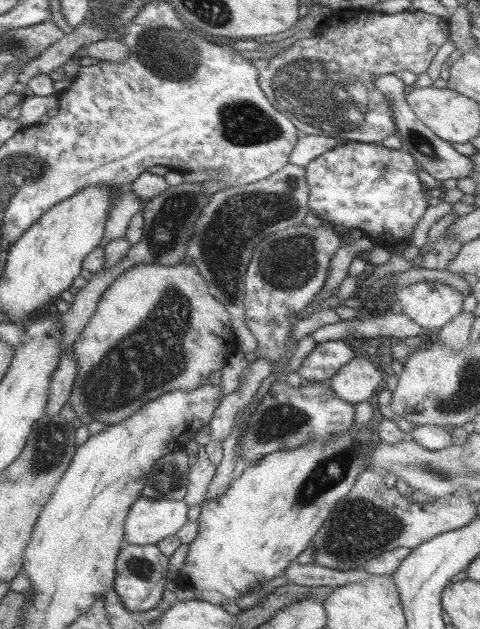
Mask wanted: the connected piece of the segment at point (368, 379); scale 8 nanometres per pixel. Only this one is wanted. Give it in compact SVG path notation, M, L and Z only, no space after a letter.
M357 355L337 369L328 384L337 398L354 405L367 401L384 377L374 359Z

